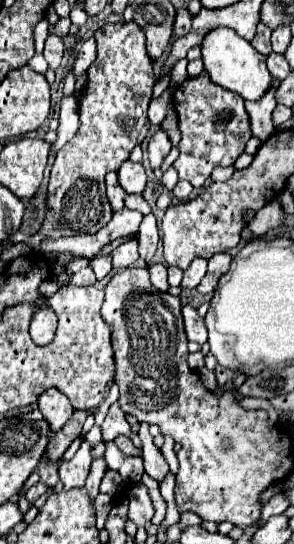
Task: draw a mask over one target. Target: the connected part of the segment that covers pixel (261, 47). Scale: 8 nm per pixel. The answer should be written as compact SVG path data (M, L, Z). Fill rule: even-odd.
M258 24L258 34L252 38L252 46L260 54L264 54L264 56L268 56L272 52L272 46L270 46L270 30L264 28L264 24Z

